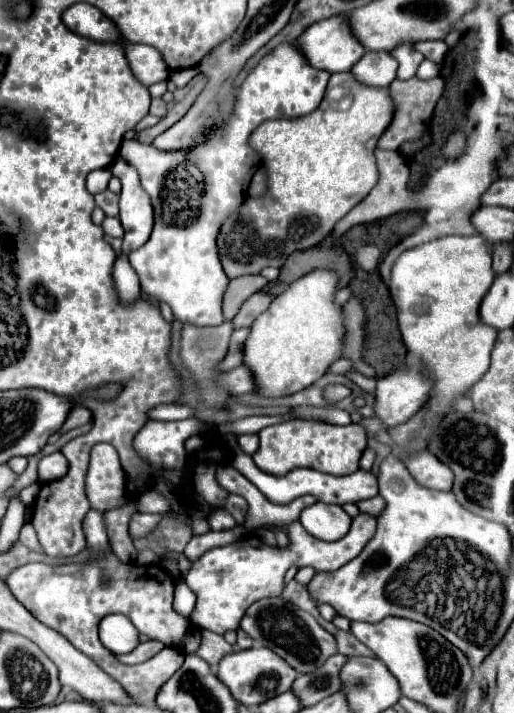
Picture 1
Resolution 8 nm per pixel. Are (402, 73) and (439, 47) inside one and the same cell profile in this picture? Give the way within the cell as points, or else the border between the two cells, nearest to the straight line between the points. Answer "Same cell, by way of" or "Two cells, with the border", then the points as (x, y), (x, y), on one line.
Two cells, with the border (415, 42), (415, 48), (420, 53), (422, 53), (422, 55), (424, 55), (425, 58)

